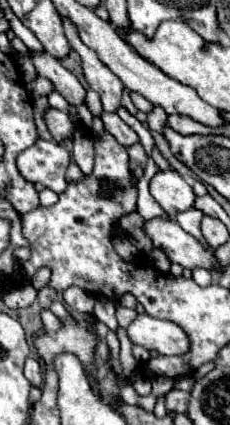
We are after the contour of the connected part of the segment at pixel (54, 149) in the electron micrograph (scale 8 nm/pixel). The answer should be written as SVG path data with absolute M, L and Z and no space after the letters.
M38 139L32 147L18 155L20 173L32 181L42 183L54 193L64 193L68 187L64 173L70 163L70 153L56 141Z

